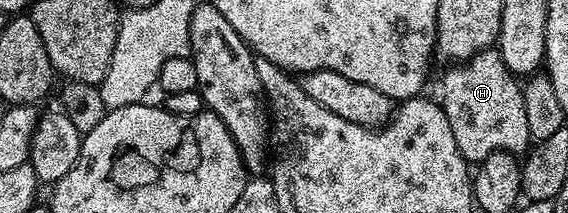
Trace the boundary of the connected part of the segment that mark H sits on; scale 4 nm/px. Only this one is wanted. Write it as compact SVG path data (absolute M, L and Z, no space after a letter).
M496 47L476 52L470 60L449 66L441 80L439 103L451 122L455 146L470 162L486 160L496 152L521 154L530 147L527 109L523 107L523 84L503 62Z

